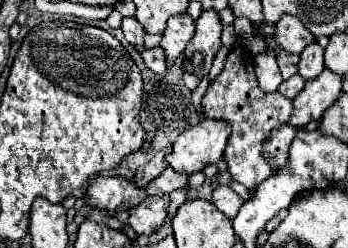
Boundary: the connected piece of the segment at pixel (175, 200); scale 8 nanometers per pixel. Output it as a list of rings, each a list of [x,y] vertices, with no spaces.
[[[188,185],[182,189],[173,191],[170,194],[170,204],[168,209],[167,219],[173,219],[176,215],[178,207],[186,201],[186,192],[188,190]]]

